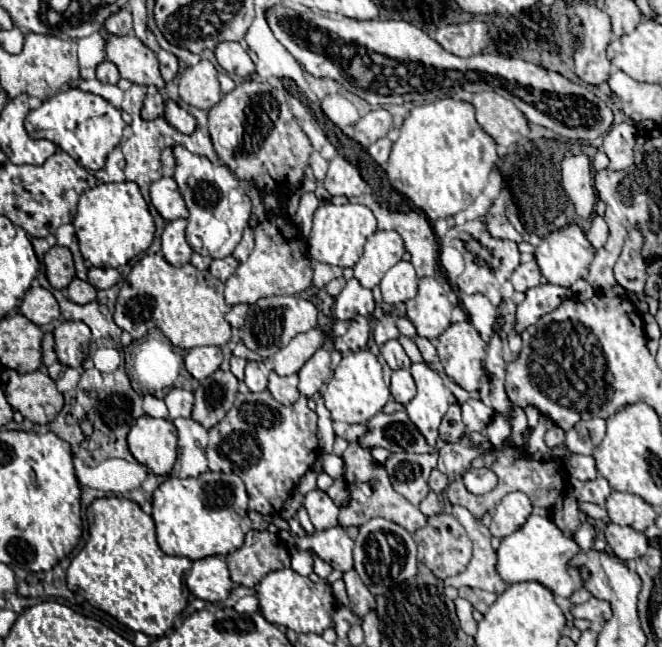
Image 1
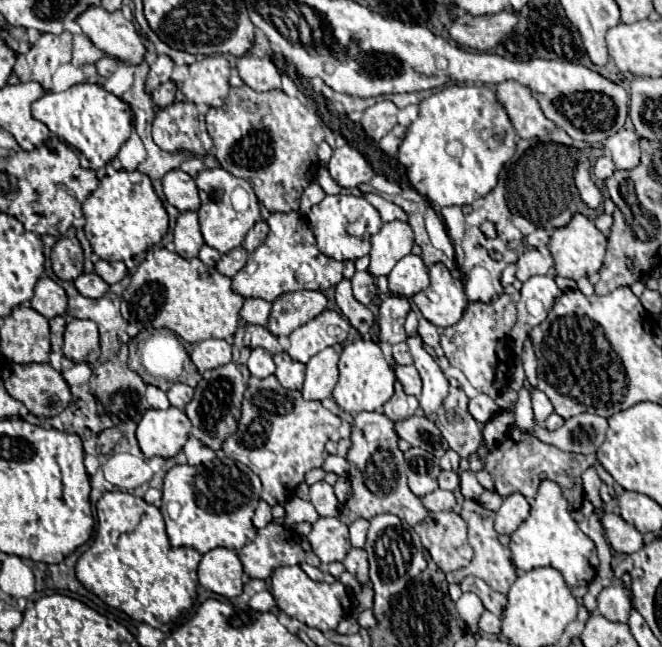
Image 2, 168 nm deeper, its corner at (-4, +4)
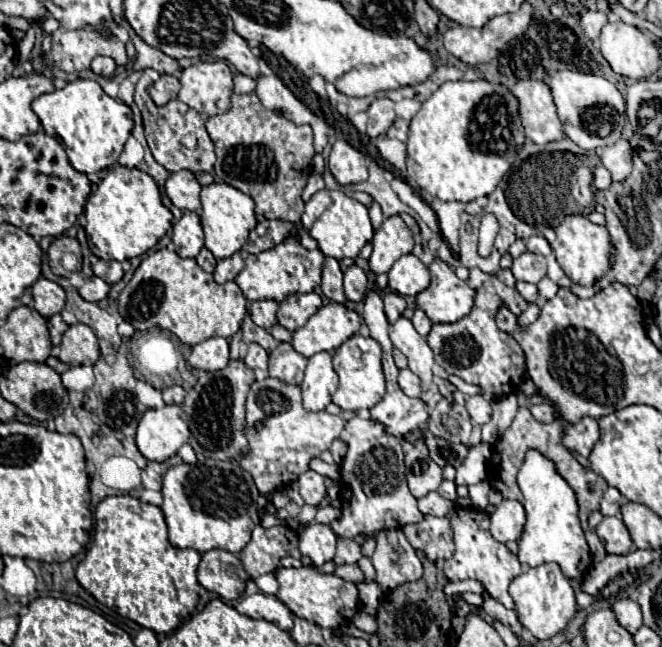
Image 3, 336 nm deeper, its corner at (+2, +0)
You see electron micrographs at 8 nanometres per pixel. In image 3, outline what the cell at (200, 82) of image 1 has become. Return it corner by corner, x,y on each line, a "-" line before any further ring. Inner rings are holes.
199,61
183,69
179,101
211,117
231,109
233,73
223,61

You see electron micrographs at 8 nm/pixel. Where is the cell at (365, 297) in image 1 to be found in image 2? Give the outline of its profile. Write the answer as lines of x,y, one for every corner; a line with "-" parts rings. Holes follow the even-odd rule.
357,271
351,279
351,285
353,285
353,295
359,303
363,305
369,305
373,301
373,297
377,295
377,285
375,285
375,279
367,273
367,271

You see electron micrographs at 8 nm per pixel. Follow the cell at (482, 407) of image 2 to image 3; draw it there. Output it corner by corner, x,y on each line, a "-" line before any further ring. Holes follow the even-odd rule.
481,395
467,397
467,411
469,411
473,423
477,423
477,425
483,425
491,419
491,405

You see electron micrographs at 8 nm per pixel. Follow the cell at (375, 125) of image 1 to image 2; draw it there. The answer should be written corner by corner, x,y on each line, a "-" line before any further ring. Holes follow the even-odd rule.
379,99
373,107
363,113
361,125
373,141
379,141
397,125
397,113
399,109
389,99

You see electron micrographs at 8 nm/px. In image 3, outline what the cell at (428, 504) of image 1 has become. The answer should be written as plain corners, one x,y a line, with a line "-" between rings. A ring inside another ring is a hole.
431,491
429,495
419,499
419,511
423,515
435,515
435,517
445,517
451,511
453,503
447,499
441,499
437,491

